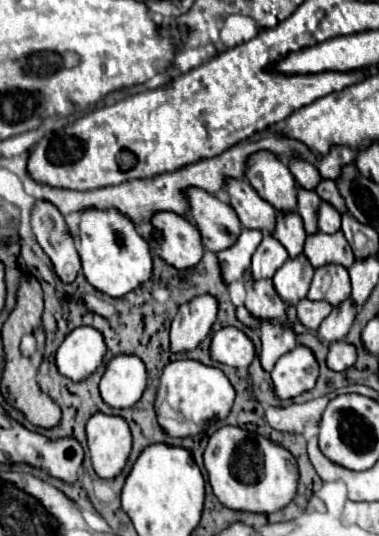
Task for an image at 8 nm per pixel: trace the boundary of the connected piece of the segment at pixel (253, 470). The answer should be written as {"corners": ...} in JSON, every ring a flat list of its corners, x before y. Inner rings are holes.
{"corners":[[224,426,210,436,204,450,204,468,214,496,230,510,274,514,296,496,298,466,294,456,286,448,236,426]]}

